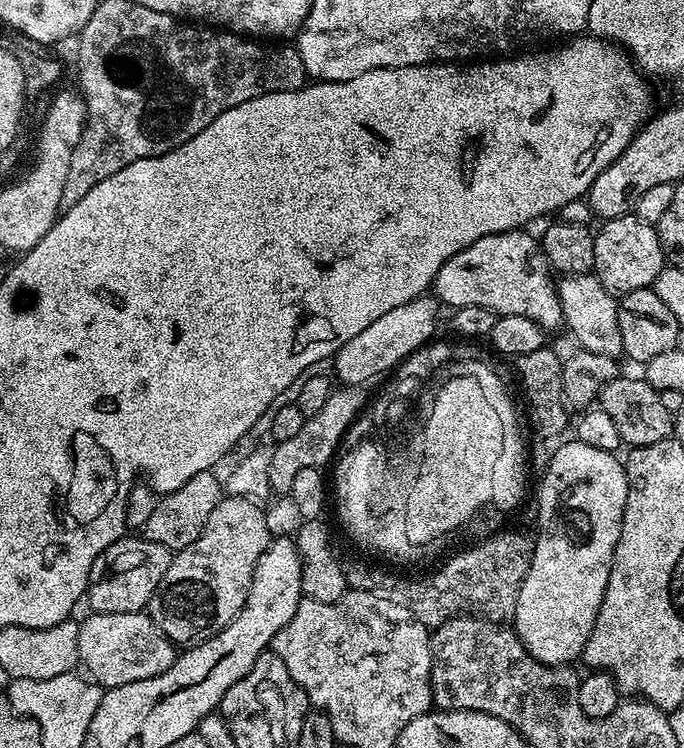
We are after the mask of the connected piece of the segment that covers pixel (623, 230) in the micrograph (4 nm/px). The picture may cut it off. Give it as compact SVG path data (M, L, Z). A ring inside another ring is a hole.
M635 214L605 220L594 232L594 274L607 292L617 297L627 292L651 288L666 266L660 239L653 225L642 222Z

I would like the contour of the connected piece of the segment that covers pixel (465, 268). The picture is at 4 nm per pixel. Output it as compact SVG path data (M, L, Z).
M528 230L499 232L478 238L478 242L466 246L466 250L458 250L458 254L438 270L431 291L441 305L449 304L452 310L467 304L486 306L486 310L497 316L518 314L530 318L539 328L559 329L564 323L562 302L556 293L557 281L552 281L551 275L535 235L532 237Z

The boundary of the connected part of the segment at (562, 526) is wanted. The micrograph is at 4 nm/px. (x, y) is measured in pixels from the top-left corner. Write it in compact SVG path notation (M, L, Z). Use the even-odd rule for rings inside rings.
M572 438L569 439L569 444L564 444L552 457L548 460L548 469L544 472L544 477L540 480L540 533L534 536L534 543L532 546L532 561L530 562L530 570L526 574L526 578L522 582L522 590L518 594L518 602L516 603L516 615L514 617L514 631L519 636L520 641L526 646L528 653L534 658L538 658L538 662L543 664L563 664L565 666L571 665L571 660L579 661L584 654L584 647L586 642L590 638L590 630L594 630L594 618L598 618L598 606L602 606L602 598L606 594L606 582L610 578L610 566L612 565L612 559L614 558L614 550L618 546L618 538L622 534L622 518L624 517L624 511L626 510L626 494L628 493L628 473L625 465L622 463L621 457L615 452L607 452L606 450L597 450L594 446L586 446L586 442Z

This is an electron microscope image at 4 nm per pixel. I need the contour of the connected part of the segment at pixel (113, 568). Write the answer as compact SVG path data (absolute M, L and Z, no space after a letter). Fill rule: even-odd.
M125 534L118 542L114 542L94 562L96 578L89 583L86 593L86 604L98 614L130 614L143 612L148 607L154 590L158 590L158 582L162 582L162 574L166 574L166 566L170 566L173 553L158 542L145 540L143 535Z

